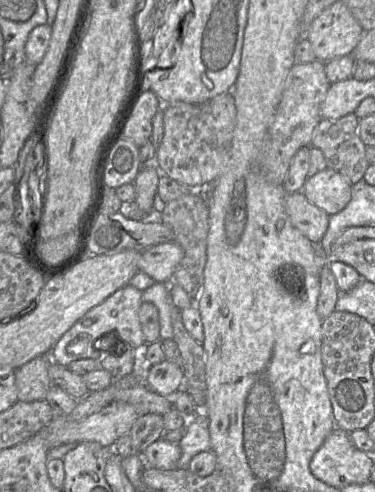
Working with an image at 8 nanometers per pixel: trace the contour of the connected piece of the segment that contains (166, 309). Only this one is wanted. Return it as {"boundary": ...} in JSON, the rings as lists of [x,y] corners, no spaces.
{"boundary":[[[155,282],[152,286],[142,291],[142,302],[153,303],[159,312],[160,340],[173,339],[172,303],[170,283]]]}

